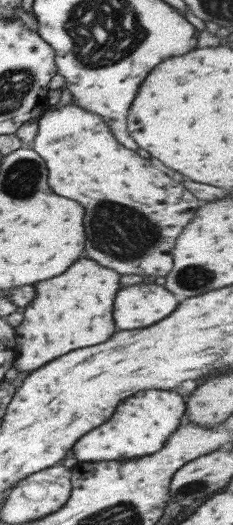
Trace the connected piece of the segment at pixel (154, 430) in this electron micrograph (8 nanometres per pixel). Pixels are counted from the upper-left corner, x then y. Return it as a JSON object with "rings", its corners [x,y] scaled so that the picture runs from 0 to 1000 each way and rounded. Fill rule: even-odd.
{"rings":[[[631,743],[588,747],[588,754],[554,754],[528,770],[502,773],[502,785],[425,815],[399,815],[373,830],[348,830],[313,846],[313,872],[330,882],[459,880],[459,876],[554,876],[657,865],[700,853],[708,838],[751,823],[768,811],[768,796],[785,792],[785,762],[751,747],[691,747],[691,743]]]}

